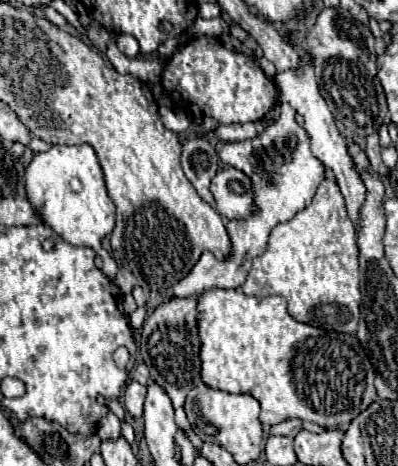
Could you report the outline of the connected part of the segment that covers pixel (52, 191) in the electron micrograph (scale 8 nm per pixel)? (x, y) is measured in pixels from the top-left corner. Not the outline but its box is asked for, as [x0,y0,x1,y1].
[25,144,117,279]

